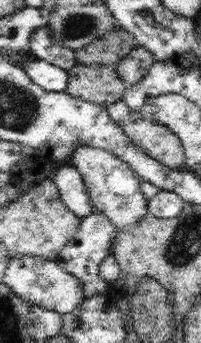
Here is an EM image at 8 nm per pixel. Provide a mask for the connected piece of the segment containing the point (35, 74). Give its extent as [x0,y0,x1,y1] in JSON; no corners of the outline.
[25,57,69,92]

